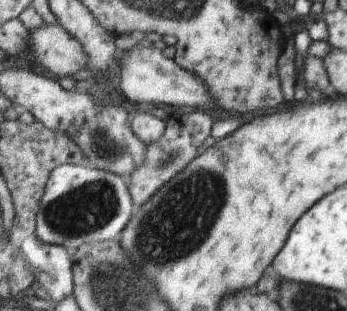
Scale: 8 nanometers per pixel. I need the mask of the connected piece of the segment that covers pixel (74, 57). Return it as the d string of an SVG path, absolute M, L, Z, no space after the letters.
M43 24L32 34L32 53L40 64L59 77L75 76L88 68L90 54L84 44L61 25Z

